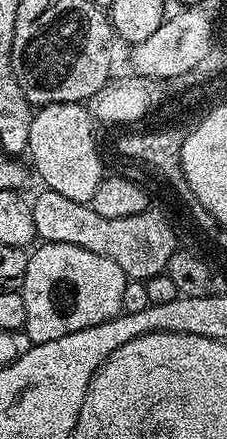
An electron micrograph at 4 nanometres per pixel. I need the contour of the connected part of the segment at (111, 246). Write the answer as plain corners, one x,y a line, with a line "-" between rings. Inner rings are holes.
40,190
36,199
30,200
33,209
33,225
35,234
44,243
64,243
65,245
81,245
81,249
89,249
89,253
101,253
101,257
109,257
123,272
127,274
128,280
153,278
153,272
158,271
171,252
171,231
166,231
162,220
155,212
133,213
133,217
101,217
90,203
78,203
69,201
69,197
61,197
56,191

